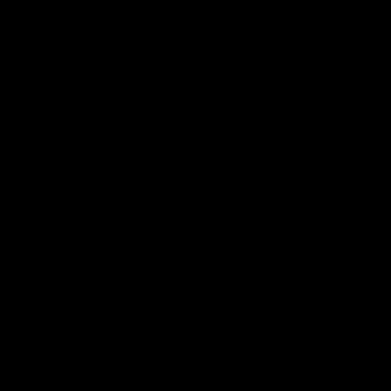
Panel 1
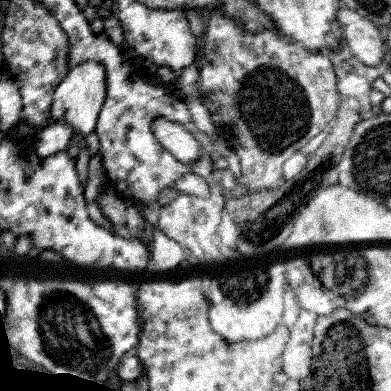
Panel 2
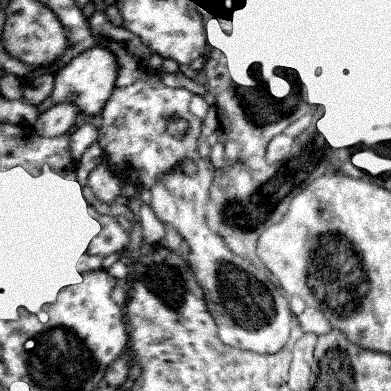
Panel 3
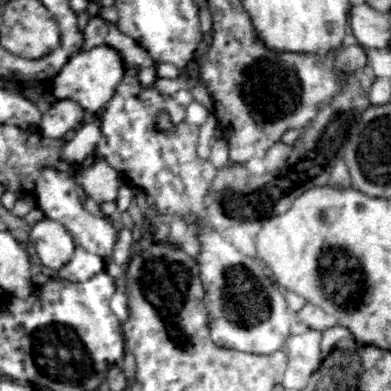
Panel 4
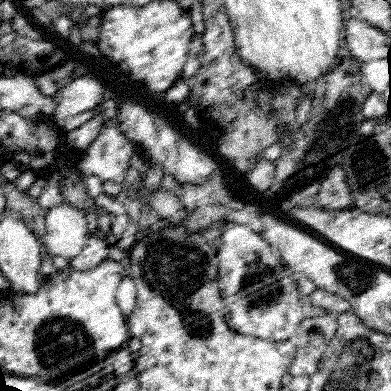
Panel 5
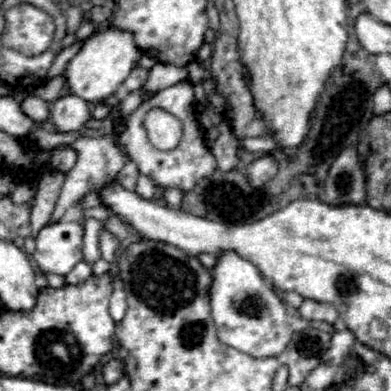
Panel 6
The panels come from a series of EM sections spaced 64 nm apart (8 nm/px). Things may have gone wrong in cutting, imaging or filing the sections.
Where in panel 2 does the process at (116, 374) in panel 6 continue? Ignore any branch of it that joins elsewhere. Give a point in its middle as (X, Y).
(130, 368)

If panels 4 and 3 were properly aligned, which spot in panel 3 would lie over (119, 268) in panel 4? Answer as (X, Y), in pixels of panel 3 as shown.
(118, 265)

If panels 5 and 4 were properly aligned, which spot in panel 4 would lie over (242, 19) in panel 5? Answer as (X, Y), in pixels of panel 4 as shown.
(250, 8)

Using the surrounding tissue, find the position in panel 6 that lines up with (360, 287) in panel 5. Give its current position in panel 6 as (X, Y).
(351, 300)

